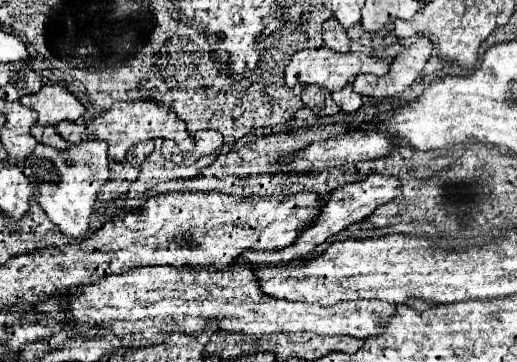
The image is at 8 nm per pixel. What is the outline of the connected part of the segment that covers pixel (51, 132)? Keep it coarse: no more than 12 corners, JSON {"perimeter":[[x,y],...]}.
{"perimeter":[[32,127],[38,143],[56,147],[60,151],[70,145],[56,135],[54,127]]}

